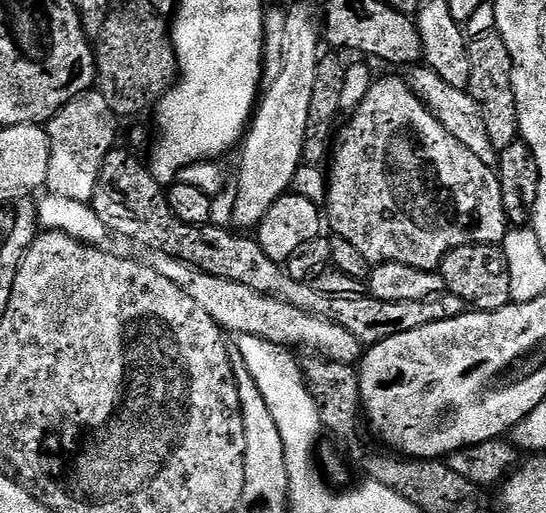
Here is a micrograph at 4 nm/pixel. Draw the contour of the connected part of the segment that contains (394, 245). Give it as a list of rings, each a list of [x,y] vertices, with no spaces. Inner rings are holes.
[[[376,78],[369,91],[365,94],[355,111],[350,112],[347,124],[340,126],[337,138],[333,143],[333,150],[329,155],[330,169],[326,172],[327,199],[325,202],[325,219],[331,222],[334,234],[338,238],[350,241],[373,265],[380,263],[396,263],[397,265],[413,265],[413,269],[425,269],[434,271],[449,252],[458,247],[464,247],[470,243],[494,243],[502,244],[509,230],[507,210],[501,197],[501,185],[498,174],[492,168],[487,167],[480,158],[457,141],[456,137],[450,135],[443,128],[441,121],[434,115],[429,107],[415,94],[410,82],[403,79],[381,79]]]

